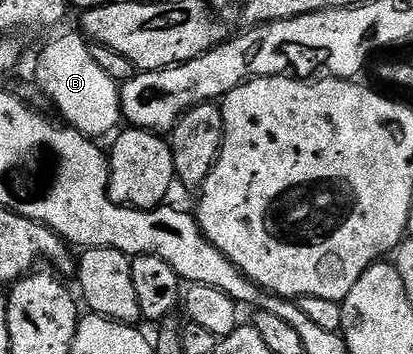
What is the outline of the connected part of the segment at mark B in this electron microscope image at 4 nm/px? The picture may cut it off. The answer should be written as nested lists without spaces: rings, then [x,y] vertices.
[[[67,33],[47,44],[39,55],[35,75],[42,91],[76,131],[97,139],[99,135],[105,135],[111,130],[114,132],[118,128],[117,123],[122,118],[120,86],[97,65],[91,47],[82,34]]]

